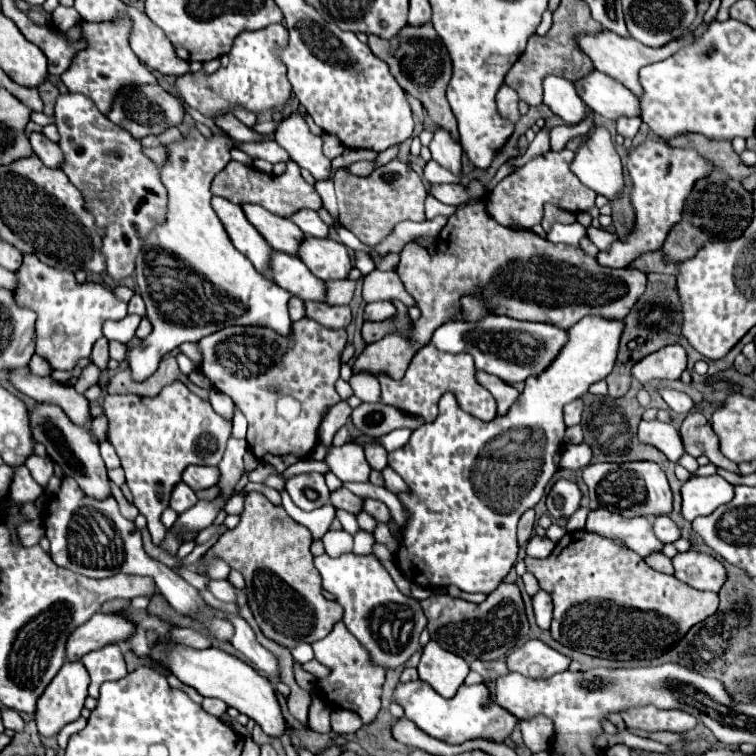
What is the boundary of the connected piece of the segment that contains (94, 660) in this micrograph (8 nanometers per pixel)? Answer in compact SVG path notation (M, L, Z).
M116 643L104 645L98 651L90 651L86 653L82 659L82 665L86 667L92 683L90 683L90 697L98 697L100 685L104 681L118 681L122 677L126 677L126 663L122 657L122 651Z

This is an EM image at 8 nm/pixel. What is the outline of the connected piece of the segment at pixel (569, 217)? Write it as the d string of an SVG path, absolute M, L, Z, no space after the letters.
M546 205L544 209L544 217L542 217L542 227L544 231L548 231L552 227L552 223L574 223L576 215L570 211L564 211L556 205Z

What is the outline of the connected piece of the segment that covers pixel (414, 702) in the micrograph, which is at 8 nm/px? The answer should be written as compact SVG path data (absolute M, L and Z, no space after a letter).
M418 679L418 681L410 681L410 683L398 683L392 699L404 709L406 719L414 721L414 725L418 729L422 729L430 737L446 741L450 745L458 745L462 741L474 739L474 737L490 737L490 739L504 741L516 725L516 717L512 713L508 713L506 709L502 709L500 705L496 705L492 701L488 687L484 687L482 683L470 685L470 687L462 685L458 689L456 697L446 701L444 697L438 697L438 693L434 693L434 689L430 689L430 685L426 685L422 679Z

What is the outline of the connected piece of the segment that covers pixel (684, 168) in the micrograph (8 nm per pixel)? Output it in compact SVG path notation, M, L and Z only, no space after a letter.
M644 141L638 147L634 147L628 155L626 169L630 175L630 203L634 207L634 227L626 233L624 239L616 239L608 251L598 253L598 263L604 267L628 267L634 259L642 257L644 253L660 251L664 247L664 241L670 233L670 229L680 223L684 203L696 185L696 181L708 177L714 171L714 165L710 159L696 153L696 149L688 147L670 147L664 141Z

